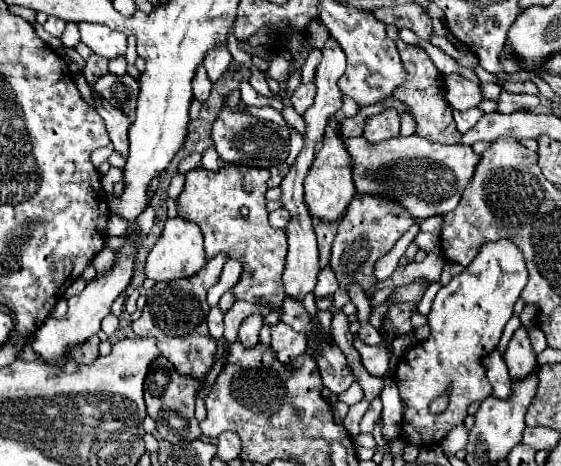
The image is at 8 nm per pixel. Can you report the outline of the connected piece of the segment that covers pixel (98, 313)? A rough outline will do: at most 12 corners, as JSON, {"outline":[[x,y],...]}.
{"outline":[[137,246],[115,250],[115,266],[45,322],[35,354],[63,366],[67,352],[101,330],[129,286]]}

